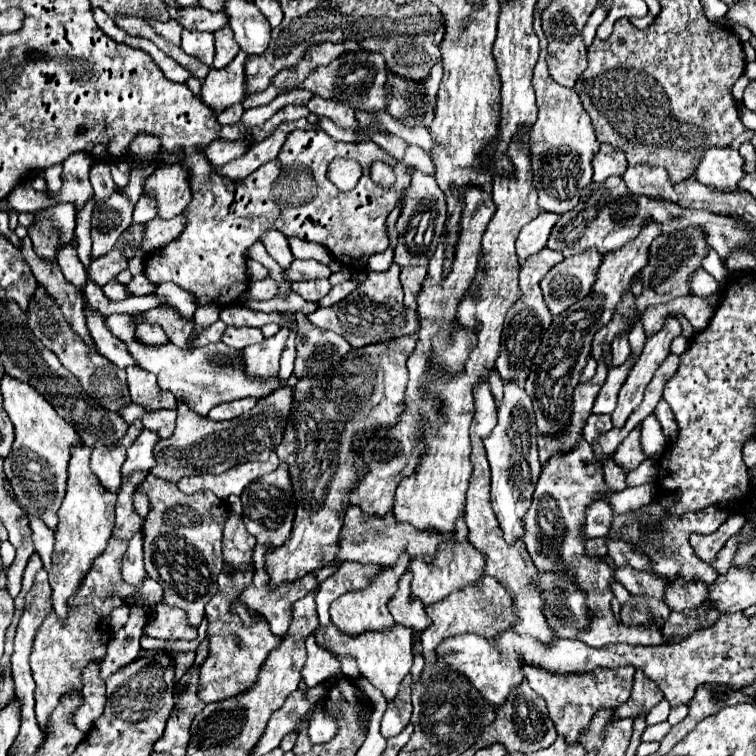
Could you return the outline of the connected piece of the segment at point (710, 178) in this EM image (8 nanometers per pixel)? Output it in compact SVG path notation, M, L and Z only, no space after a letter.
M712 146L702 154L694 170L694 176L702 184L712 184L716 188L724 188L724 190L738 188L738 180L744 174L742 166L744 166L744 160L738 150L730 146L726 148Z

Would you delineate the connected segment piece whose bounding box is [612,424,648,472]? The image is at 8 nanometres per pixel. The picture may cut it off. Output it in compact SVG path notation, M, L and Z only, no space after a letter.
M640 424L624 438L624 442L618 446L618 450L614 452L614 462L618 466L622 466L626 472L634 470L642 460L646 460L646 452L640 446Z

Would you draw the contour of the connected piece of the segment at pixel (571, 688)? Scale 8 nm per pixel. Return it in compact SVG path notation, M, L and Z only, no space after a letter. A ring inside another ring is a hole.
M524 664L522 670L524 676L530 680L532 688L540 696L544 696L558 734L566 736L568 742L578 742L580 734L588 730L588 724L596 714L596 710L618 708L628 700L634 684L634 672L636 672L636 668L626 666L626 668L596 668L580 674L554 674L534 664Z

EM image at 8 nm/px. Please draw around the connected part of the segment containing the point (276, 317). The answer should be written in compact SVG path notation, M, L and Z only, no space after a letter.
M240 304L224 306L222 312L220 312L220 320L224 320L228 326L256 326L256 328L262 328L268 322L276 322L280 326L292 328L292 324L286 322L286 320L282 320L278 312L276 314L254 312L254 310L248 310L246 306L240 306Z

